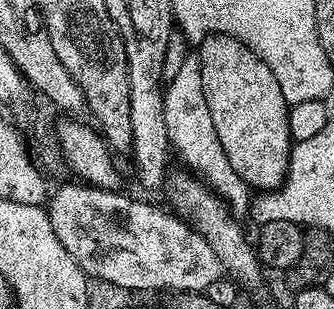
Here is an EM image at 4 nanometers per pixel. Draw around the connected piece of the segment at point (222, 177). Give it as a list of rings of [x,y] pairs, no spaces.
[[[189,53],[186,61],[178,68],[174,81],[164,88],[164,112],[166,113],[166,133],[171,150],[185,163],[187,170],[197,179],[208,184],[225,203],[233,215],[244,217],[248,214],[250,188],[234,173],[230,160],[218,141],[210,109],[206,105],[206,93],[202,89],[202,65],[199,54]]]

